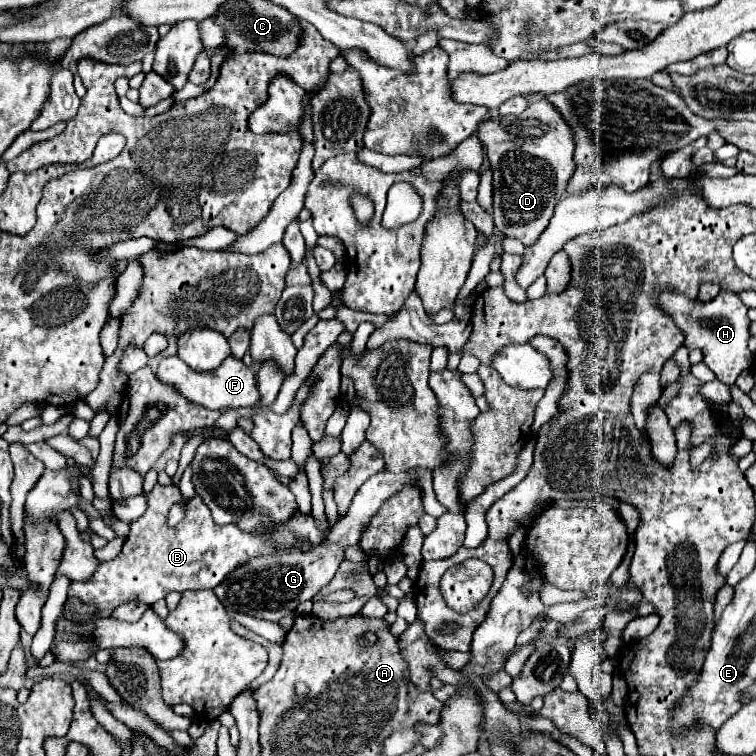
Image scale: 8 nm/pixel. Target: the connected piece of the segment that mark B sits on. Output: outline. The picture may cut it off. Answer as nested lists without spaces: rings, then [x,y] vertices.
[[[156,484],[146,500],[148,508],[142,518],[132,522],[122,552],[114,560],[102,562],[88,582],[70,584],[68,594],[78,596],[88,604],[94,602],[102,616],[110,616],[122,602],[128,600],[142,600],[152,606],[172,590],[214,590],[224,576],[230,576],[240,564],[244,564],[244,560],[250,560],[250,556],[292,552],[300,540],[308,540],[308,544],[318,546],[324,536],[324,532],[318,530],[314,516],[300,510],[292,516],[292,520],[276,524],[276,528],[272,528],[272,532],[264,532],[264,536],[260,536],[260,532],[244,532],[236,524],[216,526],[212,524],[210,510],[198,496],[186,504],[186,518],[178,526],[170,528],[166,524],[166,514],[170,506],[180,500],[180,490],[176,486]]]

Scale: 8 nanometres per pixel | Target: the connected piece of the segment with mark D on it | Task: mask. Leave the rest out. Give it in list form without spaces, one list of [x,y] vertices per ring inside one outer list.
[[[546,98],[532,102],[520,116],[490,118],[480,124],[478,138],[486,146],[490,168],[494,172],[494,224],[510,238],[532,246],[548,226],[556,202],[566,194],[568,180],[576,170],[572,128],[548,104]]]

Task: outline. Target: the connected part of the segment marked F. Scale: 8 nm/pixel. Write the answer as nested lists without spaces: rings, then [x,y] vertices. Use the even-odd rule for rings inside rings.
[[[176,356],[162,358],[156,374],[164,384],[172,384],[178,388],[186,400],[200,404],[208,410],[220,410],[220,408],[236,408],[236,406],[254,406],[260,402],[260,392],[256,384],[256,374],[250,366],[246,366],[242,360],[236,360],[234,356],[228,356],[222,366],[214,372],[192,372],[184,362],[180,362]]]

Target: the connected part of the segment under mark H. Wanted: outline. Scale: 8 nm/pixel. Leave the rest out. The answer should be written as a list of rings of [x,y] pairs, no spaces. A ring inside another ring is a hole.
[[[664,292],[660,294],[658,304],[666,314],[674,318],[676,326],[686,334],[686,340],[684,340],[686,348],[688,350],[700,348],[704,352],[704,364],[718,376],[720,382],[732,384],[742,370],[752,366],[754,354],[748,348],[748,338],[750,338],[748,334],[750,320],[746,316],[748,308],[742,304],[738,294],[720,292],[708,304],[700,304],[700,302],[686,300],[676,292]]]

